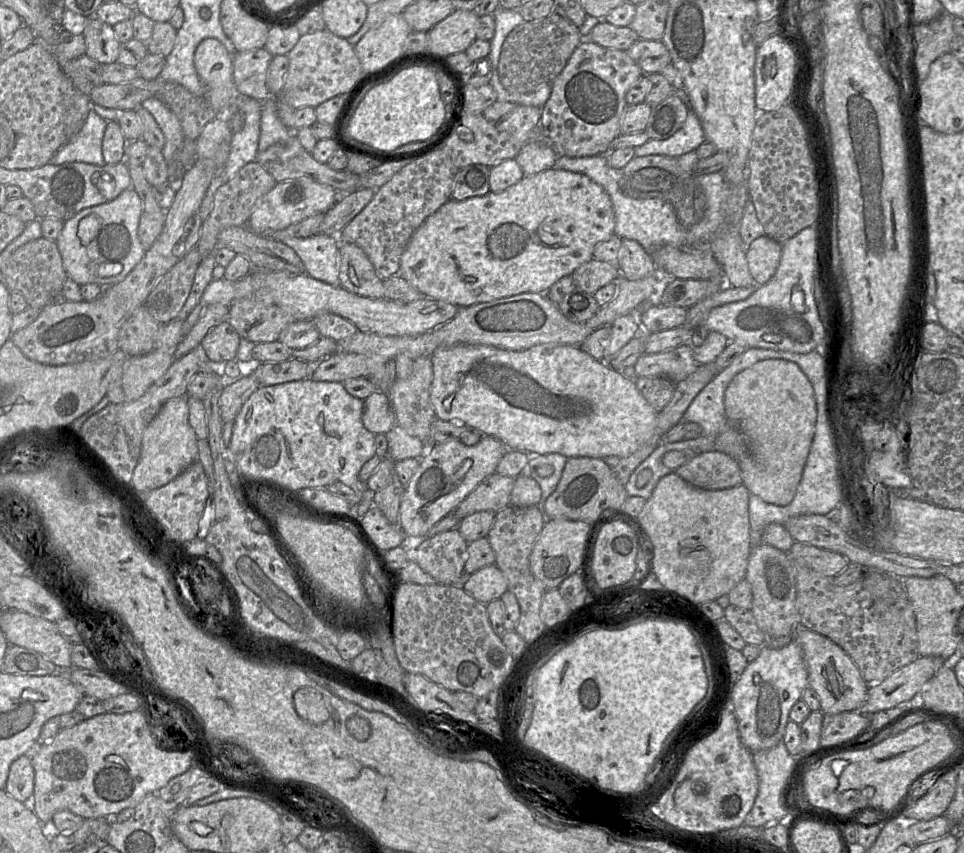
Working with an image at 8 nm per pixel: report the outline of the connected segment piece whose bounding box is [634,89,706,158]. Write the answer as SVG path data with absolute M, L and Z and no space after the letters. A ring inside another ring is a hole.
M674 89L673 92L688 108L688 116L683 126L671 137L665 140L649 140L635 149L635 157L647 155L664 155L678 158L681 155L695 151L706 141L701 122L693 110L693 105L685 89Z

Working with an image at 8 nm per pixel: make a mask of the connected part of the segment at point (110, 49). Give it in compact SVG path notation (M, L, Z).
M96 16L89 17L83 36L87 56L100 64L117 62L121 43L116 37L113 26Z

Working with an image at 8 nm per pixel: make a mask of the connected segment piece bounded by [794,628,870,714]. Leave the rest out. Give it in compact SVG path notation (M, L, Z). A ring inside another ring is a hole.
M800 628L794 639L801 647L808 672L808 686L817 693L823 714L859 710L865 702L870 685L864 680L851 657L827 637Z

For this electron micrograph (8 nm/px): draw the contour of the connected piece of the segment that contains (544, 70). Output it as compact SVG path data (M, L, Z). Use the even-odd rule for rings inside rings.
M557 3L546 18L518 25L502 44L498 74L503 87L510 93L524 94L535 91L542 84L552 83L583 39L579 28Z

